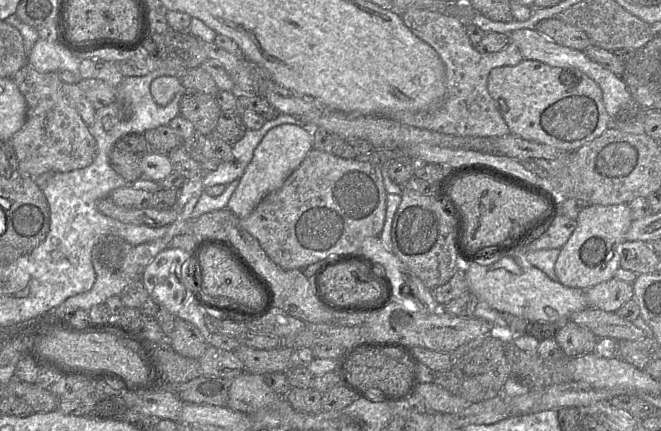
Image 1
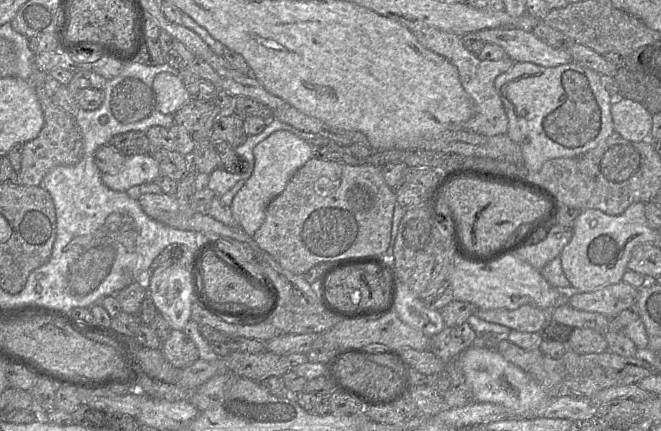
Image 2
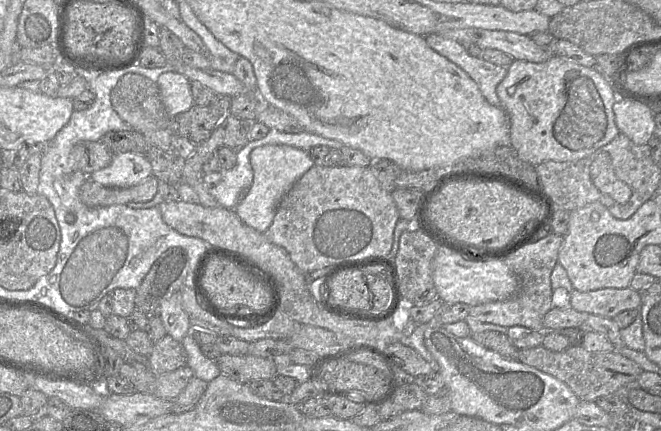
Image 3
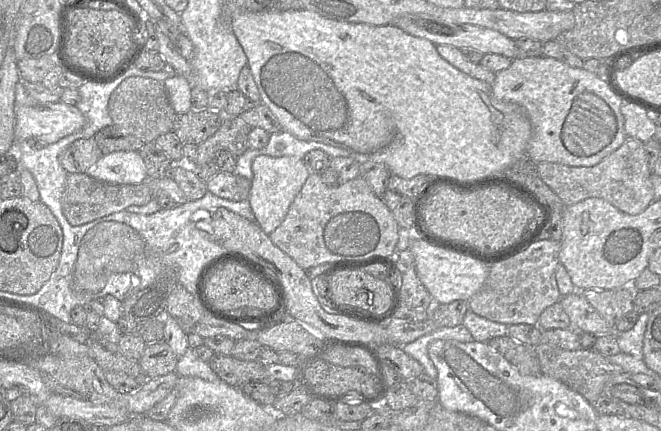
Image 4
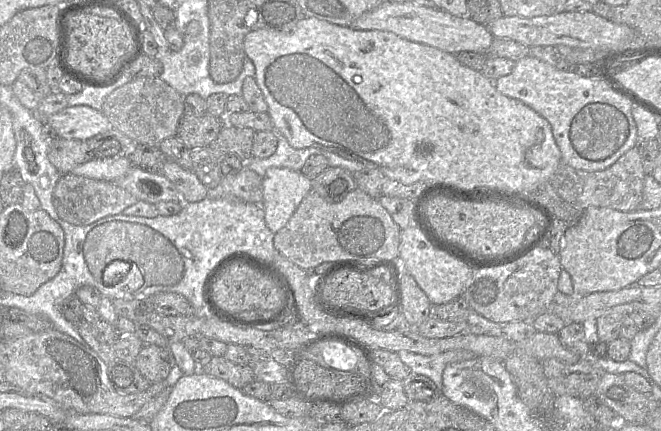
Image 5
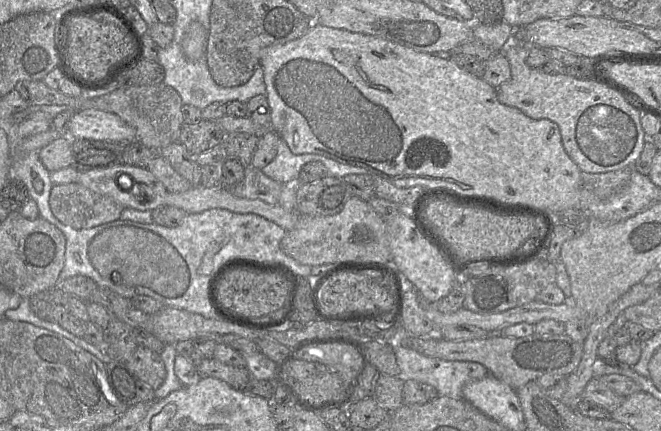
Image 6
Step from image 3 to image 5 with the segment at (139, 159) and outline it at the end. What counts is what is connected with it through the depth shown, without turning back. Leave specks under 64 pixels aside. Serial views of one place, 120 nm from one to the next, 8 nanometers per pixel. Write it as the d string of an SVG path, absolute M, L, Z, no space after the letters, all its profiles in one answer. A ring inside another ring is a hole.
M128 157L97 159L75 167L71 174L94 180L116 181L125 176L132 166Z

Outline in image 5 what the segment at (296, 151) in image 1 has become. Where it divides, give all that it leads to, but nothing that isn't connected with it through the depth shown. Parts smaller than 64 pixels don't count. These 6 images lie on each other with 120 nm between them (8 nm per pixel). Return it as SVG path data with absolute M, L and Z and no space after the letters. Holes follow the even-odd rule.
M272 167L262 177L262 207L267 227L277 233L311 190L311 180L300 171Z

